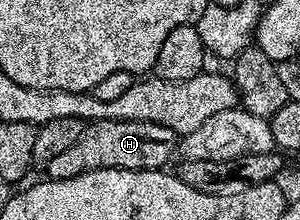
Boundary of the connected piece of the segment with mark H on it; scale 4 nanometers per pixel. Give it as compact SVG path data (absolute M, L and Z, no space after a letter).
M91 120L87 123L84 134L80 134L72 147L65 149L58 157L52 158L44 166L44 172L51 180L63 180L79 176L81 172L91 172L97 168L115 168L116 170L162 170L167 167L170 155L176 152L176 133L168 126L160 126L143 120Z

